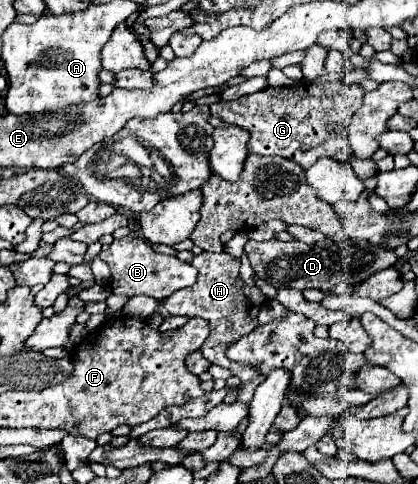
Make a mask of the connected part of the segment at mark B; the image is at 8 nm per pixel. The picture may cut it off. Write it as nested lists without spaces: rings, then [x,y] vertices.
[[[124,236],[120,240],[114,240],[108,250],[102,250],[98,254],[104,262],[108,262],[112,278],[110,278],[110,288],[114,294],[126,294],[126,296],[136,296],[136,294],[146,294],[152,298],[168,298],[172,292],[192,286],[196,282],[196,268],[188,262],[182,262],[176,256],[166,256],[158,254],[152,244],[140,236]]]

